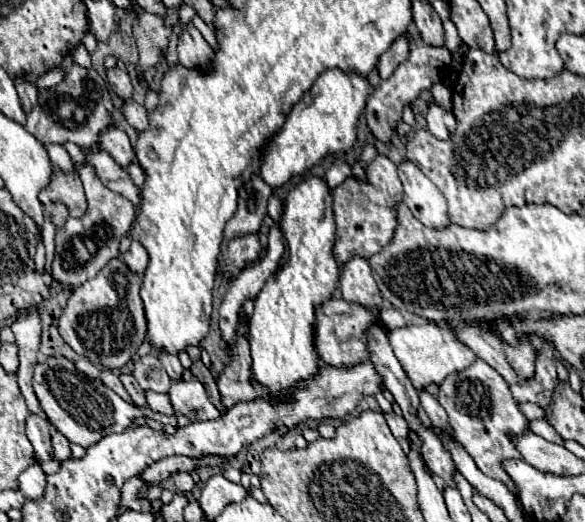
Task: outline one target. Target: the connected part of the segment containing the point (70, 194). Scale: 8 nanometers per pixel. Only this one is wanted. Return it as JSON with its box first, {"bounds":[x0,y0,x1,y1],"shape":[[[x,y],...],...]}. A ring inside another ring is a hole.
{"bounds":[38,170,87,218],"shape":[[[57,170],[51,180],[51,186],[42,190],[38,197],[43,205],[61,200],[69,208],[69,214],[75,218],[81,218],[87,210],[87,200],[85,200],[77,172],[63,174]]]}

